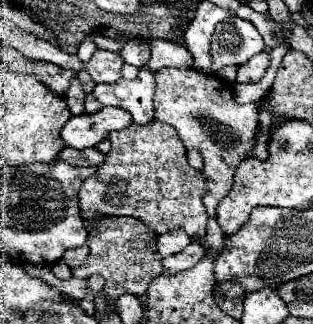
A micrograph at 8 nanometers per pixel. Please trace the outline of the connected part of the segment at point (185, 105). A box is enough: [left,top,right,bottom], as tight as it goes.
[155,68,257,218]

